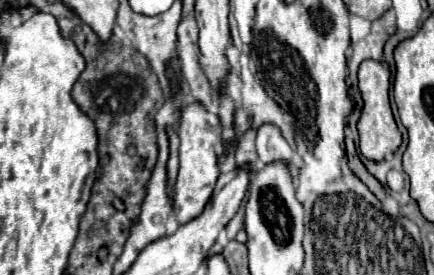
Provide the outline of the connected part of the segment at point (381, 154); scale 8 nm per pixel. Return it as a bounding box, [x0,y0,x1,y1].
[358,61,402,161]

